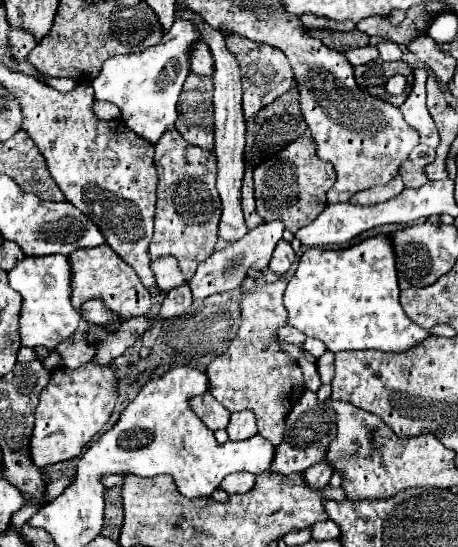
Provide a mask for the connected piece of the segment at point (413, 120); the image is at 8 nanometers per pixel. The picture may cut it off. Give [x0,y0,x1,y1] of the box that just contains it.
[400,68,440,148]

